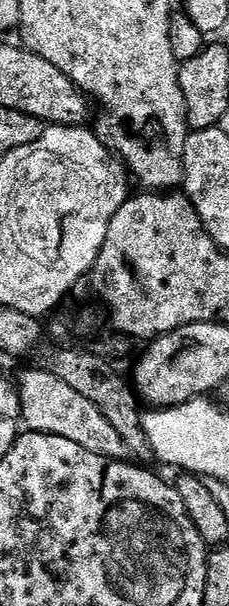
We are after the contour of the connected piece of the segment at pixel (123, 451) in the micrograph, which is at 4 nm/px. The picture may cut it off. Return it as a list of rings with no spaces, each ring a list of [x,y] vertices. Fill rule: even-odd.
[[[44,367],[29,368],[21,377],[16,377],[17,393],[21,403],[20,423],[28,431],[51,434],[59,438],[68,438],[69,441],[83,446],[83,450],[91,450],[91,454],[99,454],[103,458],[123,460],[130,455],[129,447],[119,438],[115,426],[99,414],[99,409],[87,402],[83,394],[71,390],[63,378]]]

